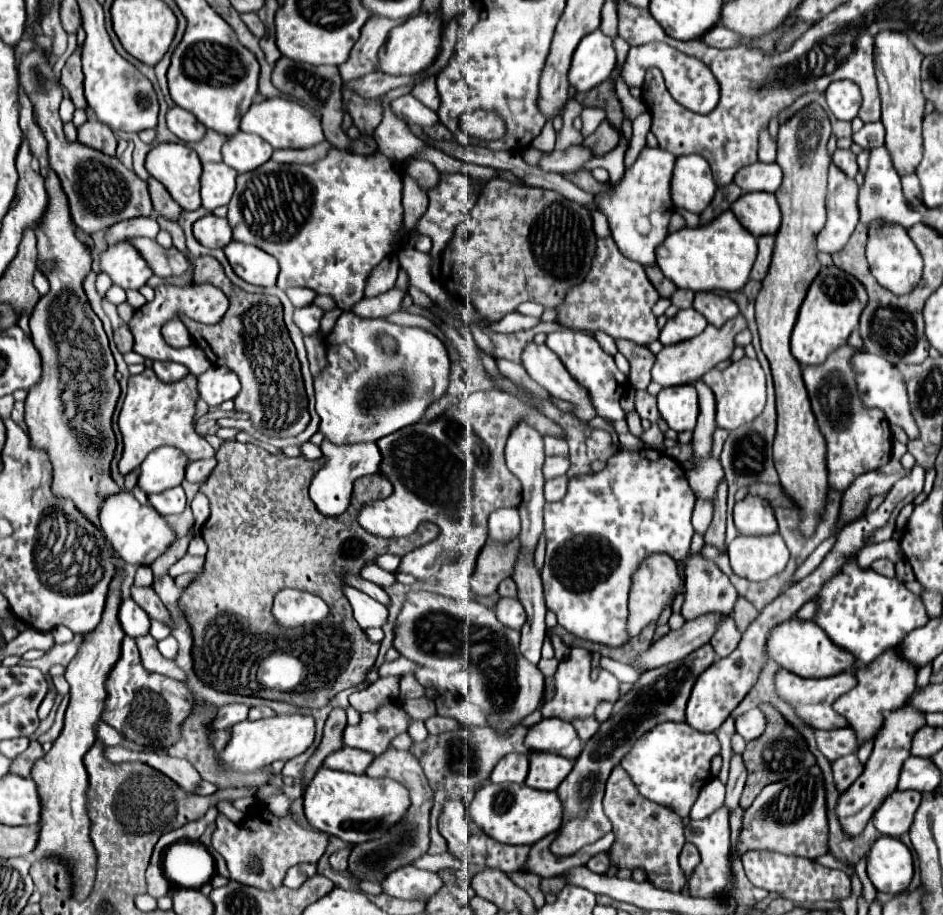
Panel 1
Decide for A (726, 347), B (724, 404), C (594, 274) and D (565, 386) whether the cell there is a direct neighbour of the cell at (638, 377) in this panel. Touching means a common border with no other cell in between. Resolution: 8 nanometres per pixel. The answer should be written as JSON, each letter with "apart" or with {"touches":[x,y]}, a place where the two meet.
{"A":{"touches":[652,368]},"B":"apart","C":{"touches":[632,342]},"D":"apart"}

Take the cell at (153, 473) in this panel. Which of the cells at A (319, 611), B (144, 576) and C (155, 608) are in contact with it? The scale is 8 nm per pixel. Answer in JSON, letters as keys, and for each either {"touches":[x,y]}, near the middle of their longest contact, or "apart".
{"A":"apart","B":"apart","C":"apart"}

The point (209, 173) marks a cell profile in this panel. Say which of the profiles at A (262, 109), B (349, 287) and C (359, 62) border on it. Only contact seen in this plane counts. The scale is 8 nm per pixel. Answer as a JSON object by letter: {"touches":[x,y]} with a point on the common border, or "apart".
{"A":"apart","B":{"touches":[234,190]},"C":"apart"}

